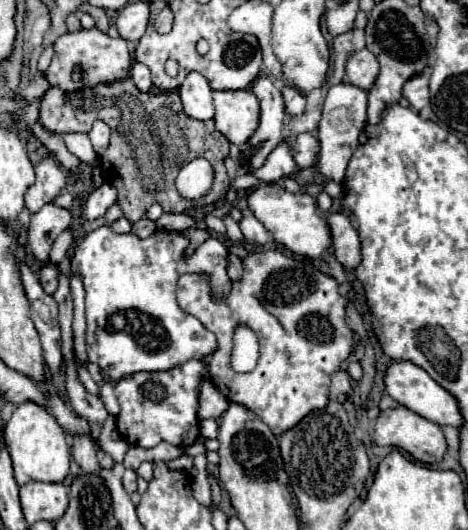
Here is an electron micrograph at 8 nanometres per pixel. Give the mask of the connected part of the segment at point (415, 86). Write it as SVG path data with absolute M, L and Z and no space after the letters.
M414 74L404 84L404 98L410 102L412 108L422 110L424 106L430 104L430 88L428 88L428 78L424 74Z

